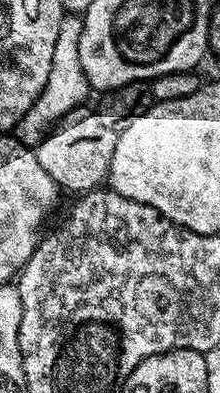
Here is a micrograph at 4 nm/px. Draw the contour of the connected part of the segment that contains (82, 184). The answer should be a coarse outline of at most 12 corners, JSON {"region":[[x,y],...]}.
{"region":[[81,105],[35,144],[57,188],[107,180],[117,128]]}

